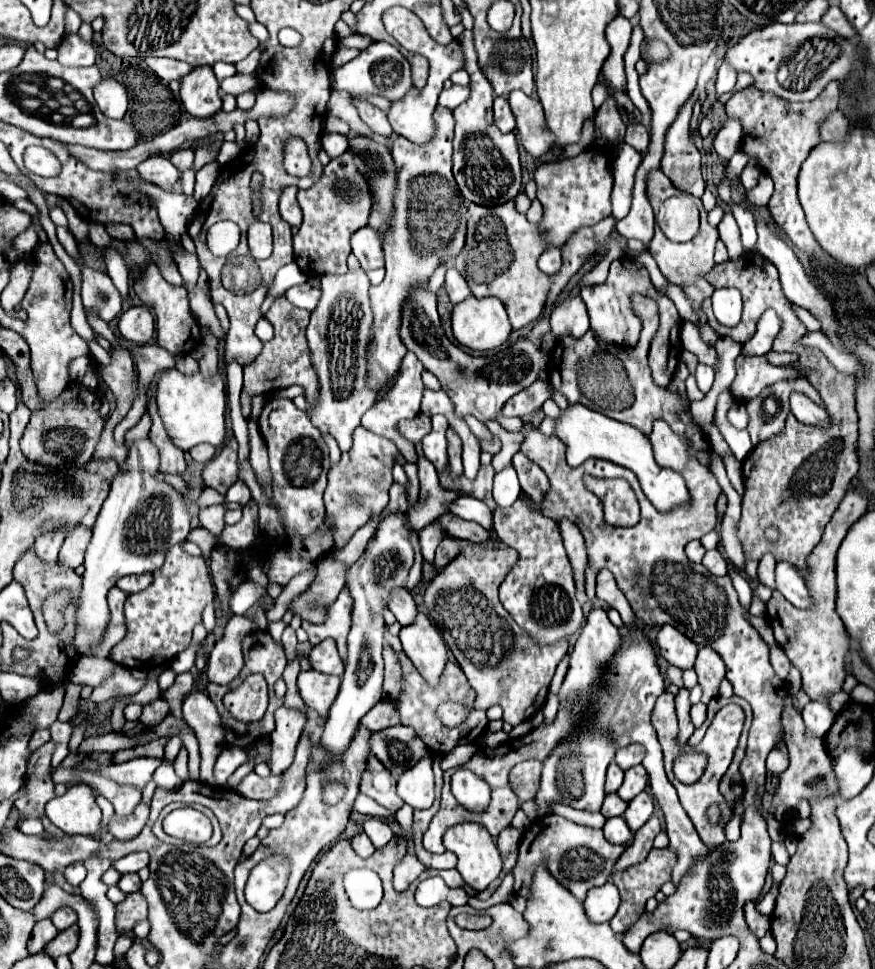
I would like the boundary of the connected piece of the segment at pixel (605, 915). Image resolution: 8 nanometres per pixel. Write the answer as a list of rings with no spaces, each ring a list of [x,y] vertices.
[[[610,880],[604,886],[590,888],[590,892],[586,894],[586,900],[584,900],[586,916],[596,924],[608,922],[616,914],[618,906],[620,906],[618,888]]]

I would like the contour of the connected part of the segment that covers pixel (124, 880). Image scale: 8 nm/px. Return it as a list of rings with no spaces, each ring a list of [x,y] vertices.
[[[124,874],[124,876],[118,880],[118,888],[120,888],[122,892],[126,892],[126,894],[140,890],[140,878],[138,878],[138,874]]]

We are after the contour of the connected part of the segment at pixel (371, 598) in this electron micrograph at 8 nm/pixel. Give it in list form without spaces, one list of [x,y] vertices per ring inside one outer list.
[[[404,514],[388,516],[382,520],[382,528],[378,528],[378,536],[368,542],[366,552],[360,556],[358,562],[354,562],[354,568],[350,568],[350,576],[346,580],[346,586],[350,590],[350,596],[354,598],[354,612],[352,612],[352,628],[348,634],[348,664],[342,678],[340,694],[334,700],[328,720],[324,724],[324,734],[320,738],[320,746],[334,758],[342,756],[352,738],[358,730],[360,718],[382,700],[382,680],[384,680],[384,660],[382,660],[382,646],[384,646],[384,618],[382,608],[386,606],[386,596],[394,588],[414,588],[420,582],[422,570],[418,562],[418,576],[416,580],[410,578],[412,568],[416,568],[414,560],[414,548],[410,544],[410,532],[406,528],[406,522],[402,520]]]

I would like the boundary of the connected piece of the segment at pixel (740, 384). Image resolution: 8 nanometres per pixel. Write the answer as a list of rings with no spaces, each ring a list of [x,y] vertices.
[[[752,356],[752,358],[738,358],[736,360],[736,378],[732,386],[732,394],[736,400],[746,402],[760,394],[766,386],[780,382],[780,380],[794,380],[800,376],[794,368],[784,366],[772,366],[764,360],[764,356]]]

